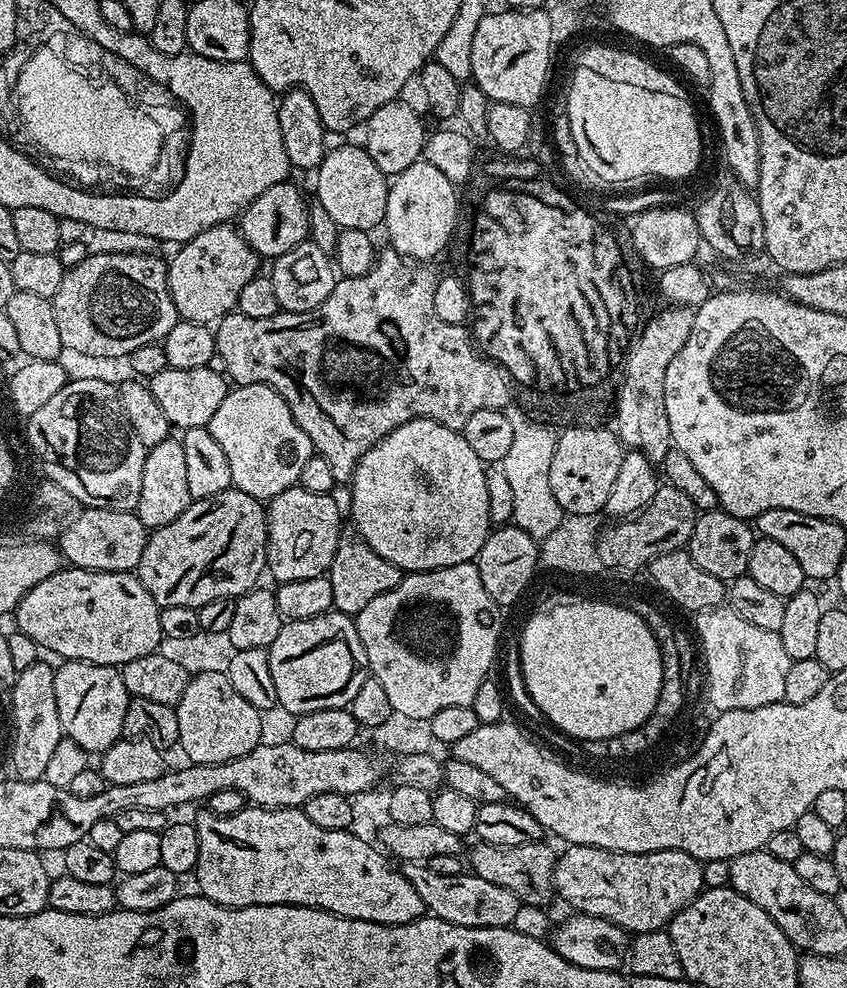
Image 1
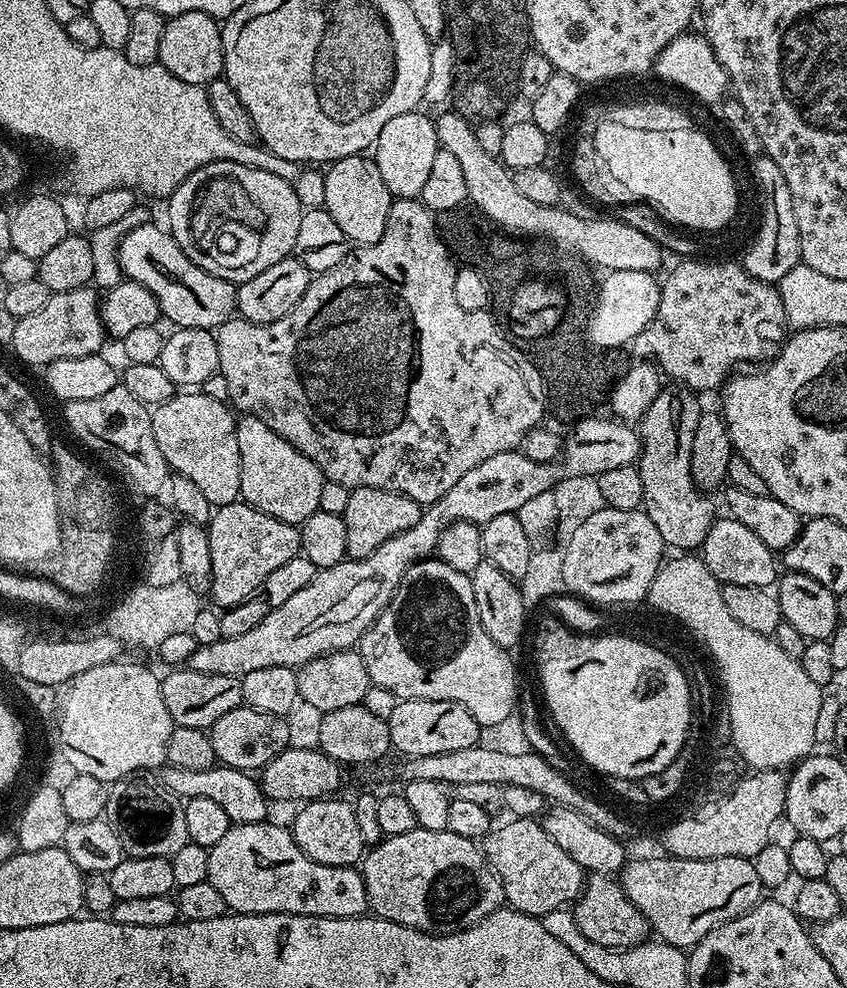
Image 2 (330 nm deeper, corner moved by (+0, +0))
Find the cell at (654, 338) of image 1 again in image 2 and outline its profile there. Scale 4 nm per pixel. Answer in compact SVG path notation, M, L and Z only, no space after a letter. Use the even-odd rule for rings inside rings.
M661 391L660 395L650 403L645 414L638 421L640 436L640 459L638 467L642 478L642 510L658 526L658 534L662 534L665 545L669 549L696 550L703 544L714 519L712 504L707 495L700 491L694 482L690 470L690 450L681 448L678 442L678 426L676 425L677 399Z

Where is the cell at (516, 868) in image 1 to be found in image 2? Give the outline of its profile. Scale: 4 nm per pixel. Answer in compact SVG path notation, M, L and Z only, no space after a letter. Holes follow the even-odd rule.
M591 873L584 881L580 896L571 905L570 911L578 930L590 938L590 942L598 942L607 948L633 948L649 939L648 919L626 898L624 888L619 879Z

